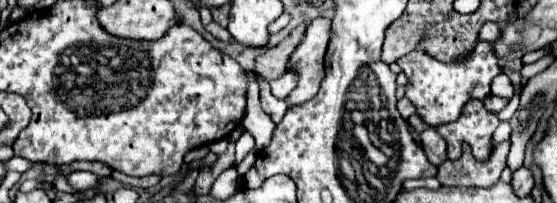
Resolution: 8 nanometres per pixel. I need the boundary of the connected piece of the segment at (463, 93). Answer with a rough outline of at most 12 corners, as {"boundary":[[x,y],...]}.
{"boundary":[[489,42],[469,62],[413,52],[397,60],[407,98],[429,126],[485,100],[499,64]]}

